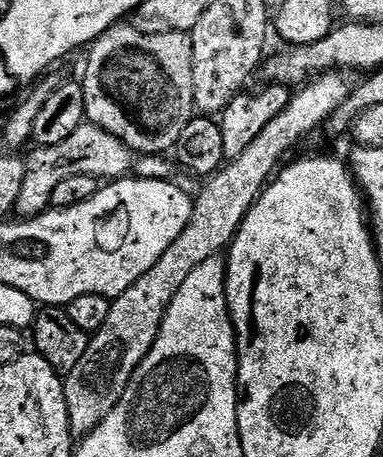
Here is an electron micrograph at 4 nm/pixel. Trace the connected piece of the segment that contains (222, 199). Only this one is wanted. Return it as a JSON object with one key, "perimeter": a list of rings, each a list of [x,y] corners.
{"perimeter":[[[332,71],[323,73],[302,86],[292,96],[285,111],[281,111],[281,115],[277,115],[277,119],[273,119],[273,123],[269,123],[269,127],[265,127],[265,131],[261,131],[261,135],[257,139],[253,139],[253,143],[249,145],[245,155],[224,164],[223,168],[204,184],[208,185],[200,191],[199,197],[197,193],[197,202],[191,222],[187,224],[185,231],[181,231],[181,235],[177,237],[173,247],[169,247],[169,251],[165,251],[165,255],[161,255],[161,259],[157,263],[153,263],[153,267],[149,267],[149,271],[145,271],[145,275],[141,275],[141,279],[137,279],[137,283],[133,283],[133,287],[129,287],[129,291],[125,291],[121,296],[112,300],[109,319],[105,319],[105,327],[101,327],[101,331],[97,331],[91,337],[91,345],[85,351],[85,359],[81,359],[81,363],[71,369],[65,377],[63,390],[67,399],[67,410],[71,415],[72,438],[88,437],[107,418],[109,411],[113,411],[113,407],[117,407],[117,403],[125,395],[129,383],[133,380],[135,372],[139,370],[139,364],[149,355],[152,347],[159,342],[159,332],[163,326],[163,320],[173,299],[181,291],[181,283],[185,283],[185,279],[189,279],[189,275],[193,275],[193,271],[197,271],[197,267],[201,267],[201,263],[205,263],[205,259],[220,256],[230,246],[236,235],[239,234],[239,228],[243,226],[243,220],[247,218],[247,213],[259,200],[259,194],[263,192],[265,186],[272,180],[273,174],[280,168],[279,160],[302,137],[309,136],[318,125],[326,126],[330,122],[331,116],[341,107],[341,103],[345,103],[345,99],[349,99],[353,90],[353,82],[351,83],[347,77],[350,76],[346,72]]]}

